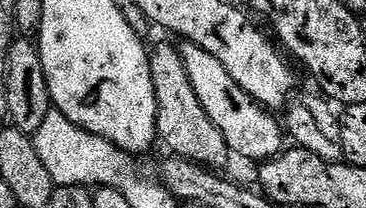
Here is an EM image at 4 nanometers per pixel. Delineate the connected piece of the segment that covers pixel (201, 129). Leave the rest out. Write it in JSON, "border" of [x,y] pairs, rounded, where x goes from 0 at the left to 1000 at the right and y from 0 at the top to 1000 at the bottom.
{"border":[[[440,207],[407,245],[407,308],[429,490],[429,668],[451,683],[486,764],[516,764],[574,813],[620,798],[631,769],[620,678],[609,678],[609,639],[587,620],[577,563],[555,543],[544,466],[533,466],[533,428],[522,428],[522,370],[511,370],[511,313],[492,240],[462,207]]]}

